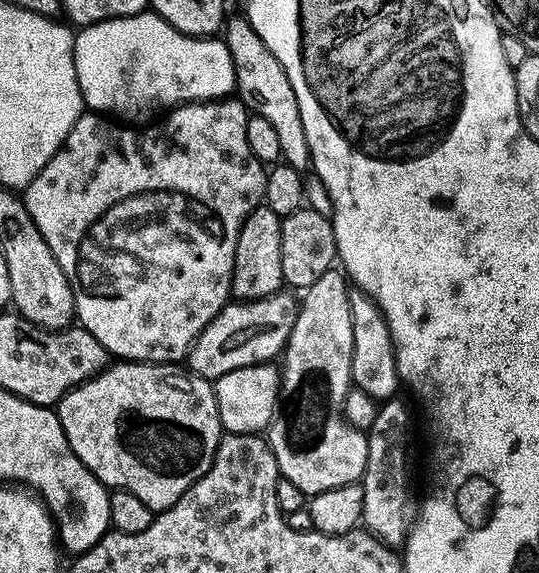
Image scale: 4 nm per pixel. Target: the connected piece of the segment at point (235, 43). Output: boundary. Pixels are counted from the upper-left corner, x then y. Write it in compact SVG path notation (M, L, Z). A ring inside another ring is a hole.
M245 16L232 17L225 22L224 40L232 55L237 96L257 116L268 119L268 123L272 123L272 128L276 130L276 135L280 139L281 160L292 166L293 169L309 170L311 163L308 135L304 135L304 123L300 119L296 91L292 91L292 83L288 83L288 75L280 63L280 59L276 59L276 55L272 55L272 51L268 51L264 39L260 39L260 35L252 28Z

